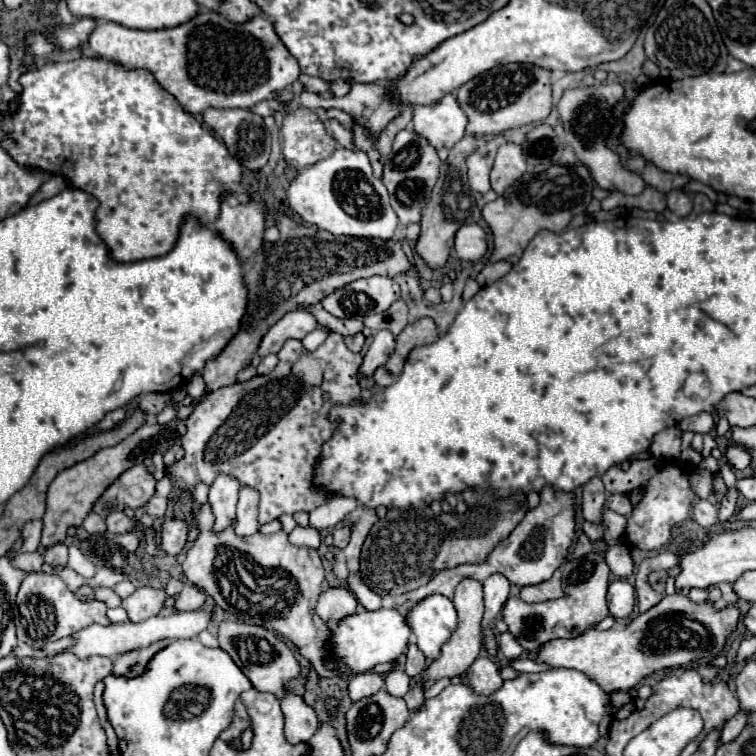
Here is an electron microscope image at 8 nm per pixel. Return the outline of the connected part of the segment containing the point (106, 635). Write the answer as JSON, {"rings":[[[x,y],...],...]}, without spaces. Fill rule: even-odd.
{"rings":[[[188,611],[188,613],[168,613],[168,615],[156,615],[150,617],[144,623],[118,623],[118,625],[90,625],[88,629],[82,629],[80,633],[74,635],[74,643],[64,649],[74,653],[80,659],[88,659],[94,655],[102,655],[102,657],[114,657],[114,655],[122,655],[128,653],[132,649],[144,649],[156,641],[162,639],[196,639],[204,629],[212,627],[212,613],[208,611]]]}

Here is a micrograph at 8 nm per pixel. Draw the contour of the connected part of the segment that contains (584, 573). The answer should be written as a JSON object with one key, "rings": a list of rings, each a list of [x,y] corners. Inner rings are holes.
{"rings":[[[588,553],[580,559],[570,561],[570,577],[566,577],[564,597],[546,601],[546,603],[524,603],[518,597],[510,597],[502,609],[502,619],[508,625],[508,633],[512,633],[524,651],[536,653],[542,645],[552,639],[572,639],[596,627],[602,619],[610,615],[606,605],[606,591],[608,591],[610,569],[604,561],[604,555]],[[536,623],[534,627],[528,627]],[[558,625],[558,629],[554,629]]]}

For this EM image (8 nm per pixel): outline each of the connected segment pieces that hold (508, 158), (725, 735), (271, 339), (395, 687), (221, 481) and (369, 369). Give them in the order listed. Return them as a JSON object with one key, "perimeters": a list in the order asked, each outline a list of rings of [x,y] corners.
{"perimeters":[[[[506,143],[498,149],[494,167],[490,171],[490,185],[496,195],[504,197],[506,191],[526,173],[526,161],[522,149],[516,143]]],[[[738,711],[738,713],[736,713],[736,715],[734,715],[734,717],[732,717],[724,727],[722,727],[718,743],[732,743],[732,741],[740,735],[740,731],[744,729],[746,721],[748,721],[746,713],[744,713],[744,711]]],[[[308,309],[290,311],[266,333],[266,337],[258,347],[258,355],[266,357],[270,353],[278,353],[288,339],[304,339],[316,327],[318,321]]],[[[394,669],[394,671],[390,671],[390,673],[386,673],[386,685],[384,685],[384,689],[390,693],[390,695],[394,695],[394,697],[404,697],[404,693],[408,693],[408,687],[410,687],[410,677],[404,673],[404,671],[400,671],[400,669]]],[[[218,473],[214,483],[210,485],[208,499],[210,499],[212,511],[216,517],[214,531],[222,531],[232,523],[232,519],[236,515],[238,491],[240,491],[240,481],[236,481],[236,477],[228,477],[224,473]]],[[[388,329],[378,331],[372,339],[372,345],[370,345],[368,353],[364,355],[364,363],[360,367],[360,373],[364,377],[370,377],[376,371],[376,367],[382,367],[386,363],[394,345],[396,345],[396,337],[392,335],[392,331],[388,331]]]]}

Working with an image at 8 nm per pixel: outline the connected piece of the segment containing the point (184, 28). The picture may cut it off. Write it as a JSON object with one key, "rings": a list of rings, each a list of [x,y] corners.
{"rings":[[[198,13],[184,25],[172,29],[158,29],[158,31],[138,31],[128,29],[112,21],[102,21],[96,29],[88,35],[86,45],[96,51],[98,57],[106,61],[114,61],[126,69],[148,69],[154,79],[164,87],[172,97],[188,111],[188,113],[202,113],[208,107],[216,109],[250,109],[264,99],[272,99],[274,91],[280,91],[292,85],[298,75],[300,67],[296,57],[286,49],[280,37],[274,31],[274,21],[270,17],[254,17],[244,25],[230,23],[218,13]]]}

